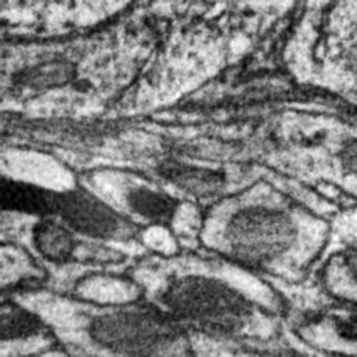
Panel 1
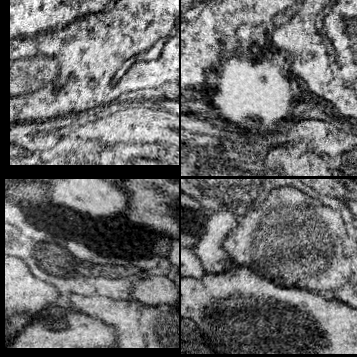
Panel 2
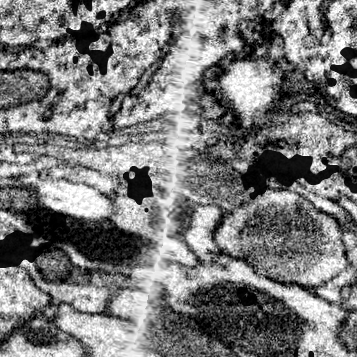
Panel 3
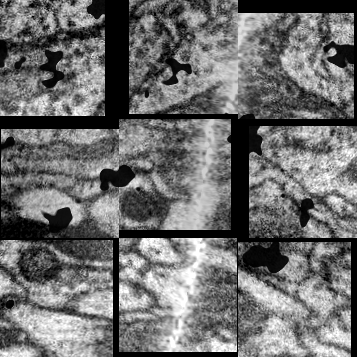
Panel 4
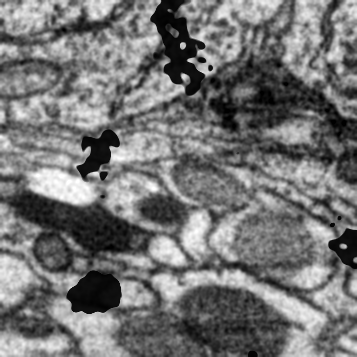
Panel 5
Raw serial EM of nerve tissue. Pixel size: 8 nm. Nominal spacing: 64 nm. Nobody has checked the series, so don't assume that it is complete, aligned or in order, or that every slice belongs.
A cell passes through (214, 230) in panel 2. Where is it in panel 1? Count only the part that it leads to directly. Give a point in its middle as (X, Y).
(186, 223)

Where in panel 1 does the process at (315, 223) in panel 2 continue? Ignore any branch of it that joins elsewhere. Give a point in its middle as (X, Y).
(254, 225)

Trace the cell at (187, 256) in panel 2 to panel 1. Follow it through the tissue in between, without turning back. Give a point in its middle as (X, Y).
(156, 236)

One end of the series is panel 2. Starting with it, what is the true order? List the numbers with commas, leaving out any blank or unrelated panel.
2, 3, 5, 4, 1

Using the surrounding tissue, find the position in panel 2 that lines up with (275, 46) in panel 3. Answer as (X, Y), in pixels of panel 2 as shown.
(278, 57)

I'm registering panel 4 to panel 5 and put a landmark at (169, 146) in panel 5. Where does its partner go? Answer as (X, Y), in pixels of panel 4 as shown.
(163, 143)

